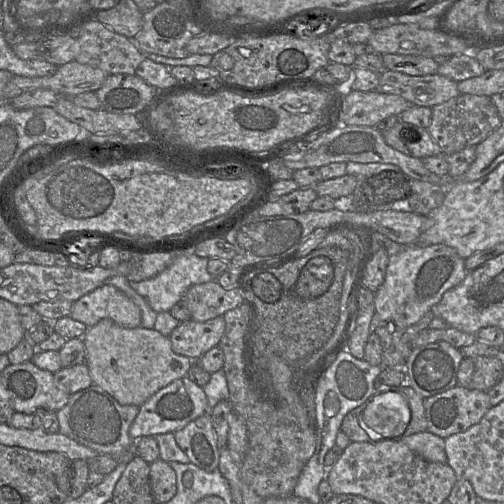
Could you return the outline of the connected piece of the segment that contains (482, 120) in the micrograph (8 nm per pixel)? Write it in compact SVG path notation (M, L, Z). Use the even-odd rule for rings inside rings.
M459 94L432 107L431 124L427 129L443 154L451 155L470 146L476 147L496 130L501 122L491 97Z

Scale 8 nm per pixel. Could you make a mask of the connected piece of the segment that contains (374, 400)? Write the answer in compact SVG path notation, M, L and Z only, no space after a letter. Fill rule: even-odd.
M394 391L375 392L366 402L361 421L384 438L397 438L406 430L411 411L405 398Z

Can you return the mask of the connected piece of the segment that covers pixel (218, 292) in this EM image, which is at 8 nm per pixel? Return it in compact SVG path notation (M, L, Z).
M217 280L194 285L181 298L185 300L191 319L206 322L245 302L236 288L224 289Z

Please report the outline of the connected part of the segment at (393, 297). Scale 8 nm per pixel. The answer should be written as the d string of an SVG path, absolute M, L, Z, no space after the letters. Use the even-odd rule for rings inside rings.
M435 244L429 246L418 246L418 245L403 246L399 252L390 256L384 282L378 288L378 290L374 292L375 315L373 317L373 327L375 322L392 322L393 326L396 328L408 327L418 322L427 311L429 311L433 306L435 306L441 300L443 294L446 291L456 287L465 279L467 272L468 271L465 268L465 259L461 258L454 248L451 248L445 244Z

